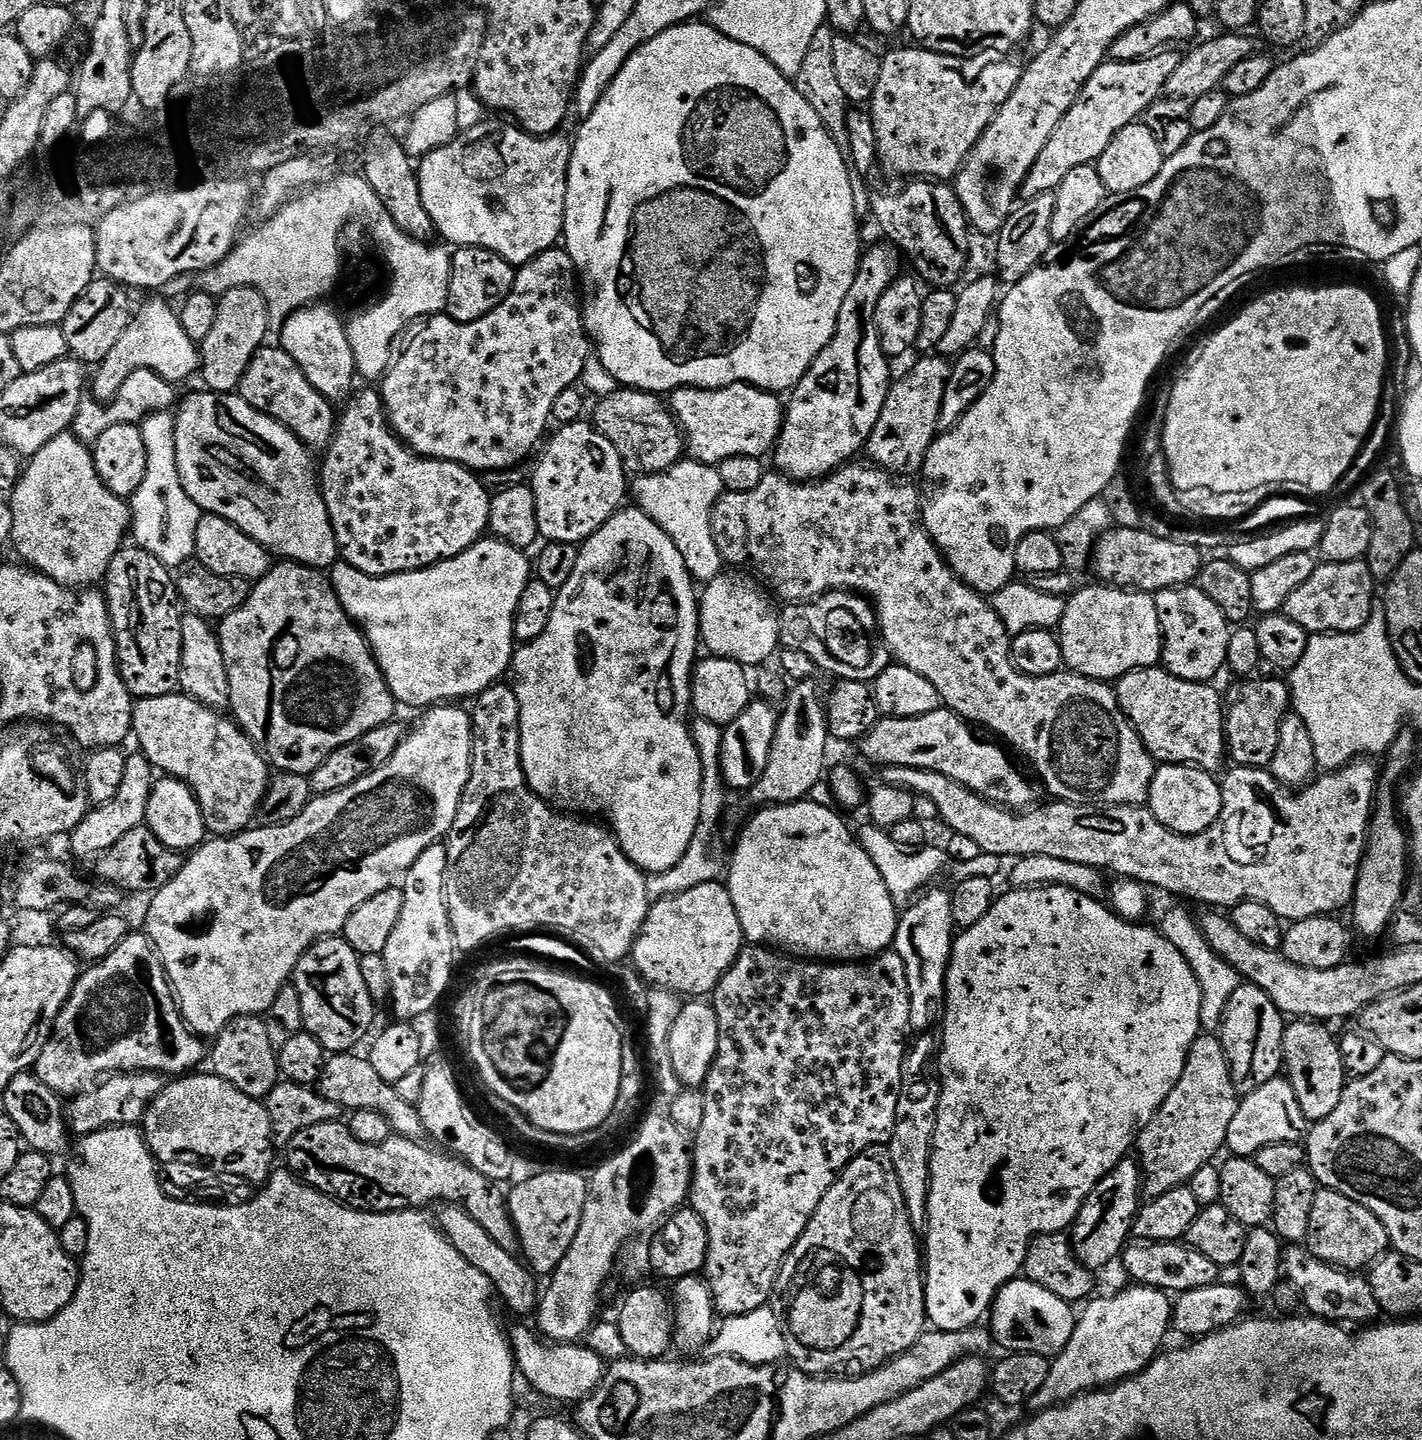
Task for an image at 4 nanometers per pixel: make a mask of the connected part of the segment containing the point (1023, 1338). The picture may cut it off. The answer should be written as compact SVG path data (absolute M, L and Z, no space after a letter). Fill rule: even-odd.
M1023 1278L1011 1280L1000 1288L995 1302L990 1309L990 1331L993 1341L1005 1349L1005 1353L1025 1352L1026 1354L1042 1354L1055 1358L1070 1342L1070 1334L1074 1334L1076 1320L1063 1320L1060 1316L1068 1316L1074 1312L1073 1305L1065 1302L1050 1290Z

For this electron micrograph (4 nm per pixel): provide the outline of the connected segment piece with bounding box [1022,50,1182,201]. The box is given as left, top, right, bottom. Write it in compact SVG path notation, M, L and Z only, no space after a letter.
M1165 50L1145 60L1100 64L1098 70L1094 70L1094 74L1090 74L1088 81L1082 86L1074 106L1070 106L1070 110L1054 130L1046 150L1042 150L1038 162L1030 170L1022 189L1023 199L1030 201L1047 192L1055 192L1062 178L1070 174L1070 170L1077 166L1095 164L1106 146L1110 146L1118 130L1137 123L1149 106L1164 96L1166 82L1170 82L1170 74L1178 70L1181 57L1179 51Z

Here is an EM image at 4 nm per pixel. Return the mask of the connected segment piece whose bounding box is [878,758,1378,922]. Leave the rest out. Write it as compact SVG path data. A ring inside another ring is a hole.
M1357 758L1348 764L1345 768L1338 768L1329 771L1327 774L1320 774L1315 777L1307 786L1299 790L1283 785L1279 780L1275 780L1271 771L1263 768L1241 768L1239 766L1229 767L1229 772L1225 771L1222 776L1222 810L1218 818L1202 834L1193 836L1183 836L1177 832L1171 832L1147 806L1114 806L1113 808L1101 807L1099 810L1082 810L1079 804L1065 804L1063 802L1048 802L1045 808L1039 806L1031 810L1012 811L1000 807L999 804L991 804L989 800L983 800L978 794L974 794L966 786L946 778L946 774L938 774L934 770L918 770L917 768L880 768L879 779L883 783L894 786L895 788L904 788L918 796L925 796L938 806L938 814L942 824L945 824L952 832L957 832L960 836L965 836L970 843L976 847L985 856L998 856L1001 858L1019 858L1022 856L1045 856L1046 858L1062 858L1062 862L1078 862L1082 866L1098 868L1113 877L1123 878L1125 880L1137 880L1139 884L1147 886L1149 889L1161 888L1164 892L1169 892L1172 896L1185 896L1188 900L1197 900L1200 904L1212 904L1216 910L1230 910L1236 904L1241 904L1247 900L1262 902L1262 906L1270 906L1274 914L1278 914L1281 921L1295 922L1305 920L1311 916L1323 916L1325 914L1339 913L1339 908L1347 909L1352 903L1354 886L1358 878L1360 863L1364 857L1364 843L1368 841L1368 824L1372 821L1372 809L1376 802L1376 790L1378 787L1378 768L1376 768L1371 759Z

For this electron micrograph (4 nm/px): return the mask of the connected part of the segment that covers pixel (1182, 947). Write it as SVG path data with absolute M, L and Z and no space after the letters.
M1174 908L1168 911L1162 920L1160 931L1168 941L1178 948L1179 953L1186 958L1186 962L1190 964L1195 977L1198 978L1203 994L1201 1029L1208 1034L1217 1033L1223 1020L1225 1008L1229 1004L1230 998L1240 988L1242 977L1206 942L1199 921L1186 909Z

